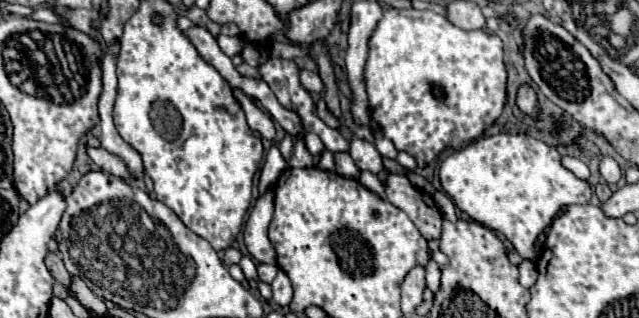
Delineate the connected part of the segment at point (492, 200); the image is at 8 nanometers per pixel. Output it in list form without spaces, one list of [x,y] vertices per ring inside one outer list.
[[[495,134],[453,152],[443,160],[439,178],[443,190],[461,212],[489,230],[501,232],[523,260],[533,260],[537,236],[563,206],[587,204],[591,200],[589,184],[561,164],[561,154],[527,134]]]

